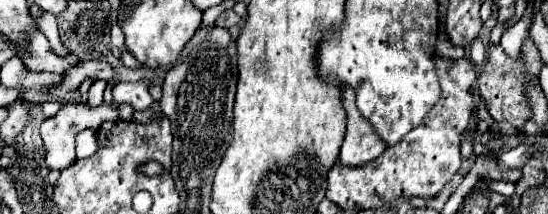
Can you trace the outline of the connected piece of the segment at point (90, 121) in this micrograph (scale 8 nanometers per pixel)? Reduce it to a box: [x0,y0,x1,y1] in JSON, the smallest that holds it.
[41,101,119,169]

